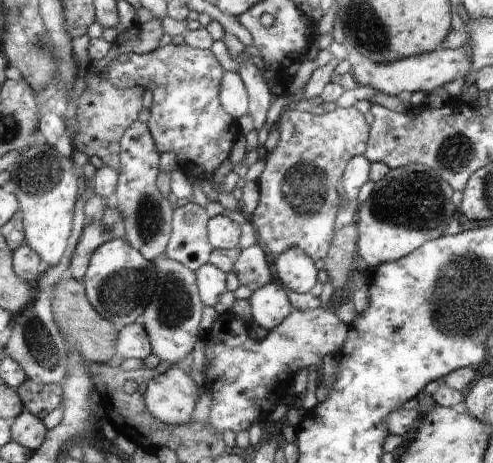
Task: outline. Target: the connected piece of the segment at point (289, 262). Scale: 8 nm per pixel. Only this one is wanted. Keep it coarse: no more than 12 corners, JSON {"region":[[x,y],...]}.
{"region":[[293,246],[275,259],[274,279],[295,293],[317,281],[313,262]]}

